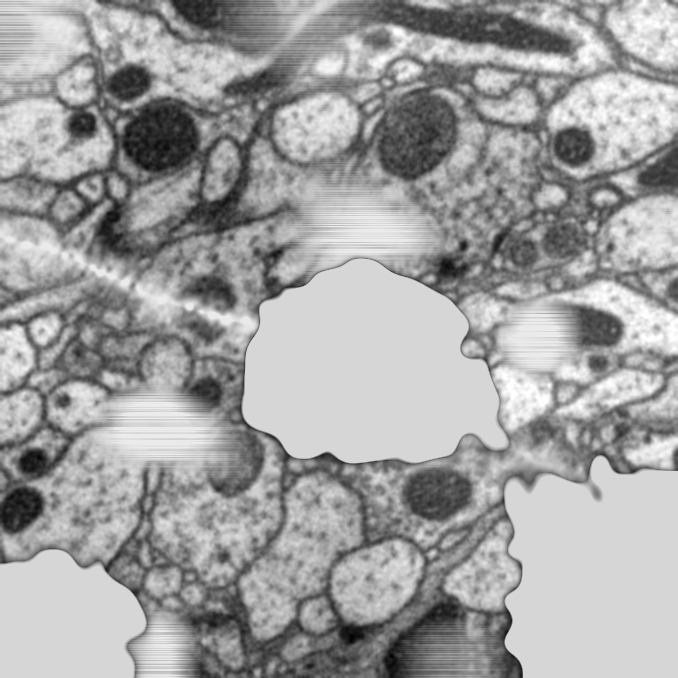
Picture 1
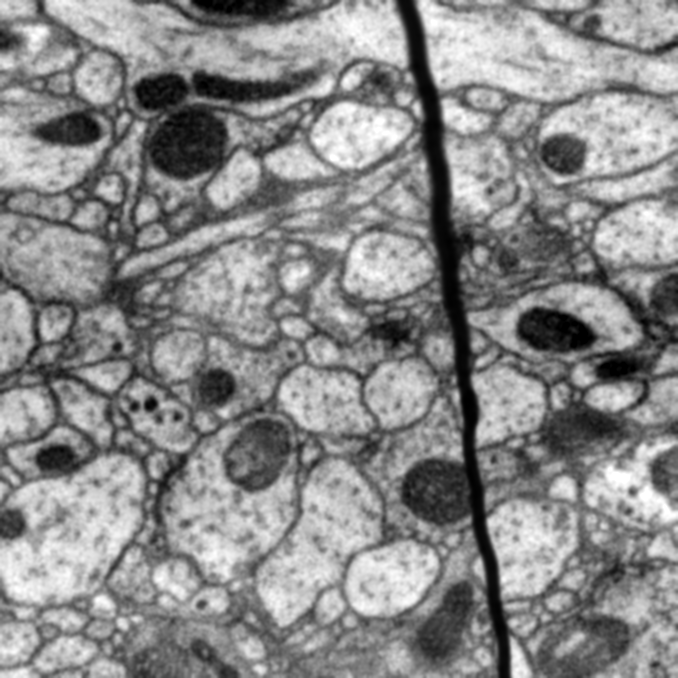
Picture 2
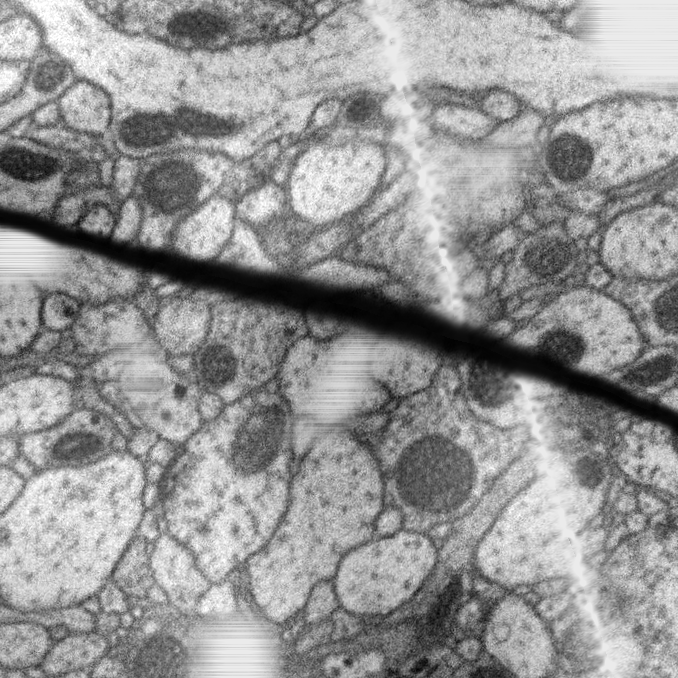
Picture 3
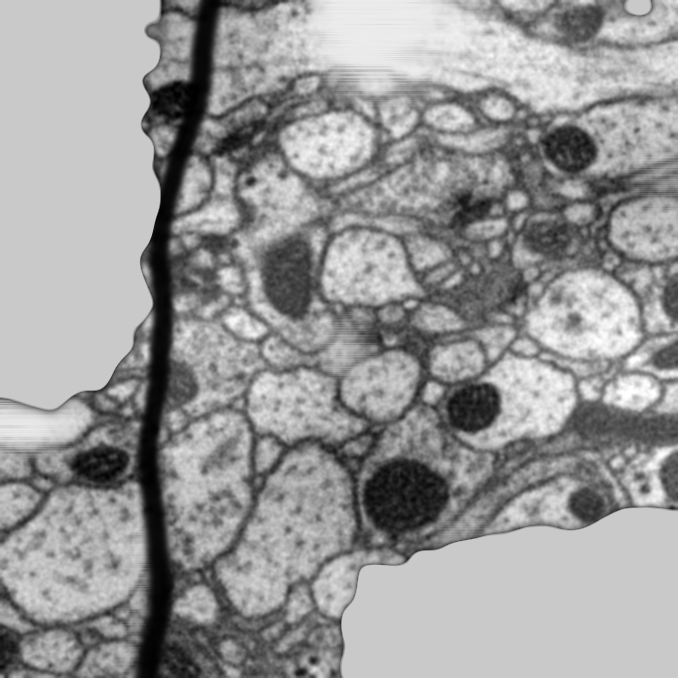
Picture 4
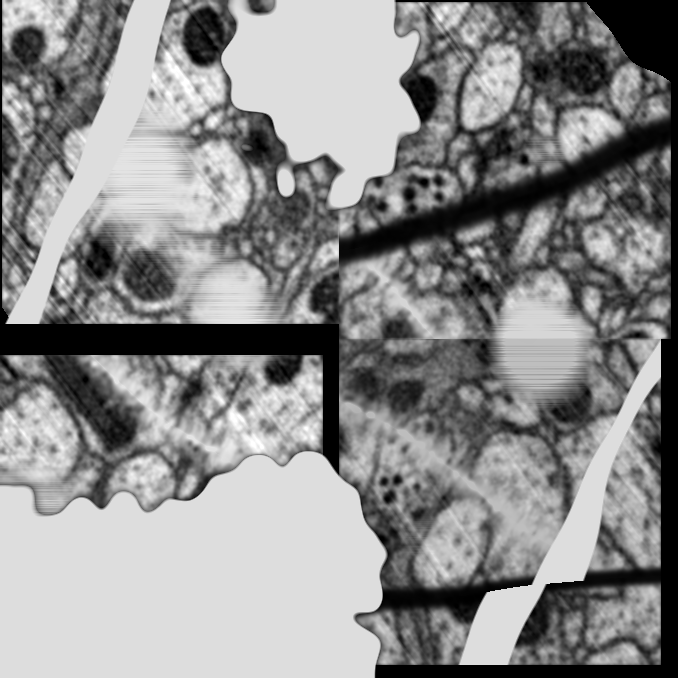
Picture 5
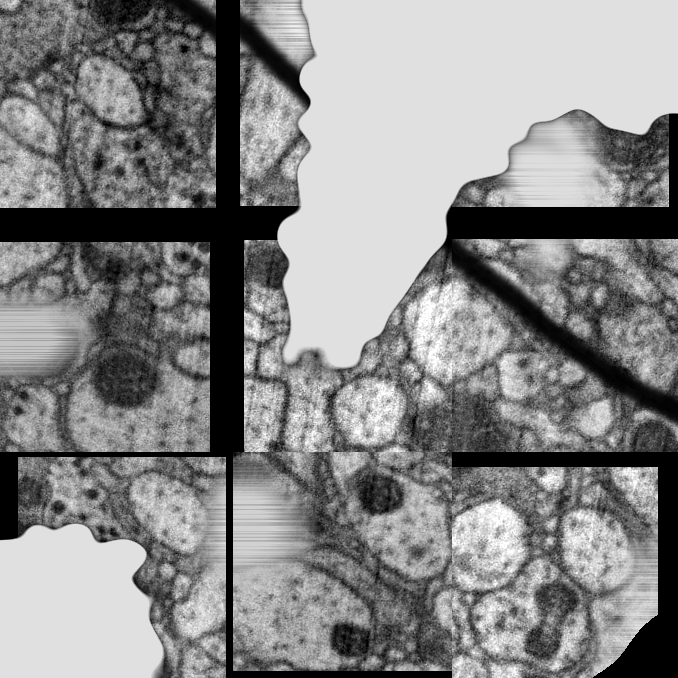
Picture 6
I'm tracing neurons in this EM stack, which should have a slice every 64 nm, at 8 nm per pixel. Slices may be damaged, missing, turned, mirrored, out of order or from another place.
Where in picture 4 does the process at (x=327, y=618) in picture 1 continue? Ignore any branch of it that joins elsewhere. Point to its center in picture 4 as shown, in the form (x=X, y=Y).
(x=300, y=603)

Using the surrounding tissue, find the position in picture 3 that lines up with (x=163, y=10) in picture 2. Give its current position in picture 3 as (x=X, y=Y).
(x=146, y=41)

